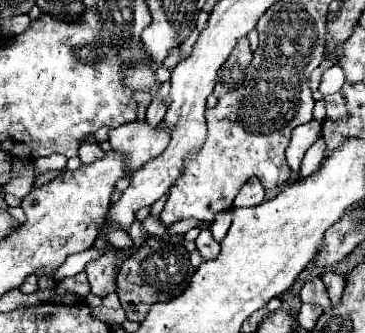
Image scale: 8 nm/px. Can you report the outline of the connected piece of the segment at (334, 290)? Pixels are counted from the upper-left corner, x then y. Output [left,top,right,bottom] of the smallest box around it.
[321,271,345,307]

